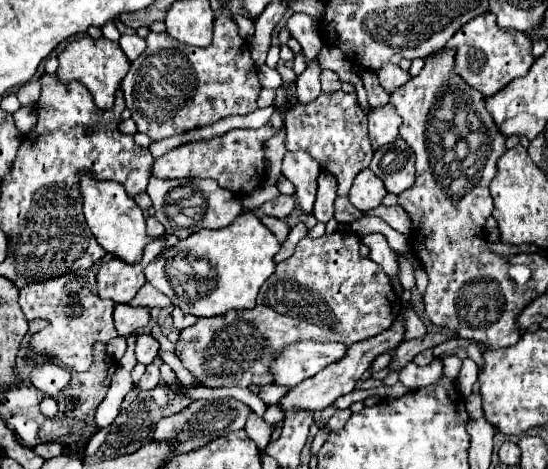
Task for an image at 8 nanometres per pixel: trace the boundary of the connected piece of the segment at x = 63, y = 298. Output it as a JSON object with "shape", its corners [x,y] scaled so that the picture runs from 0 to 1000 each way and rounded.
{"shape":[[[193,542],[172,567],[161,576],[146,576],[135,584],[117,584],[84,601],[66,601],[36,618],[36,657],[51,682],[80,678],[88,682],[88,695],[66,712],[58,712],[55,725],[55,755],[47,759],[51,776],[66,776],[69,768],[99,768],[106,776],[117,776],[139,793],[161,789],[168,776],[168,733],[172,729],[197,729],[215,716],[208,704],[204,661],[208,644],[186,640],[175,618],[175,584],[179,571],[190,567],[208,550],[204,542]]]}

